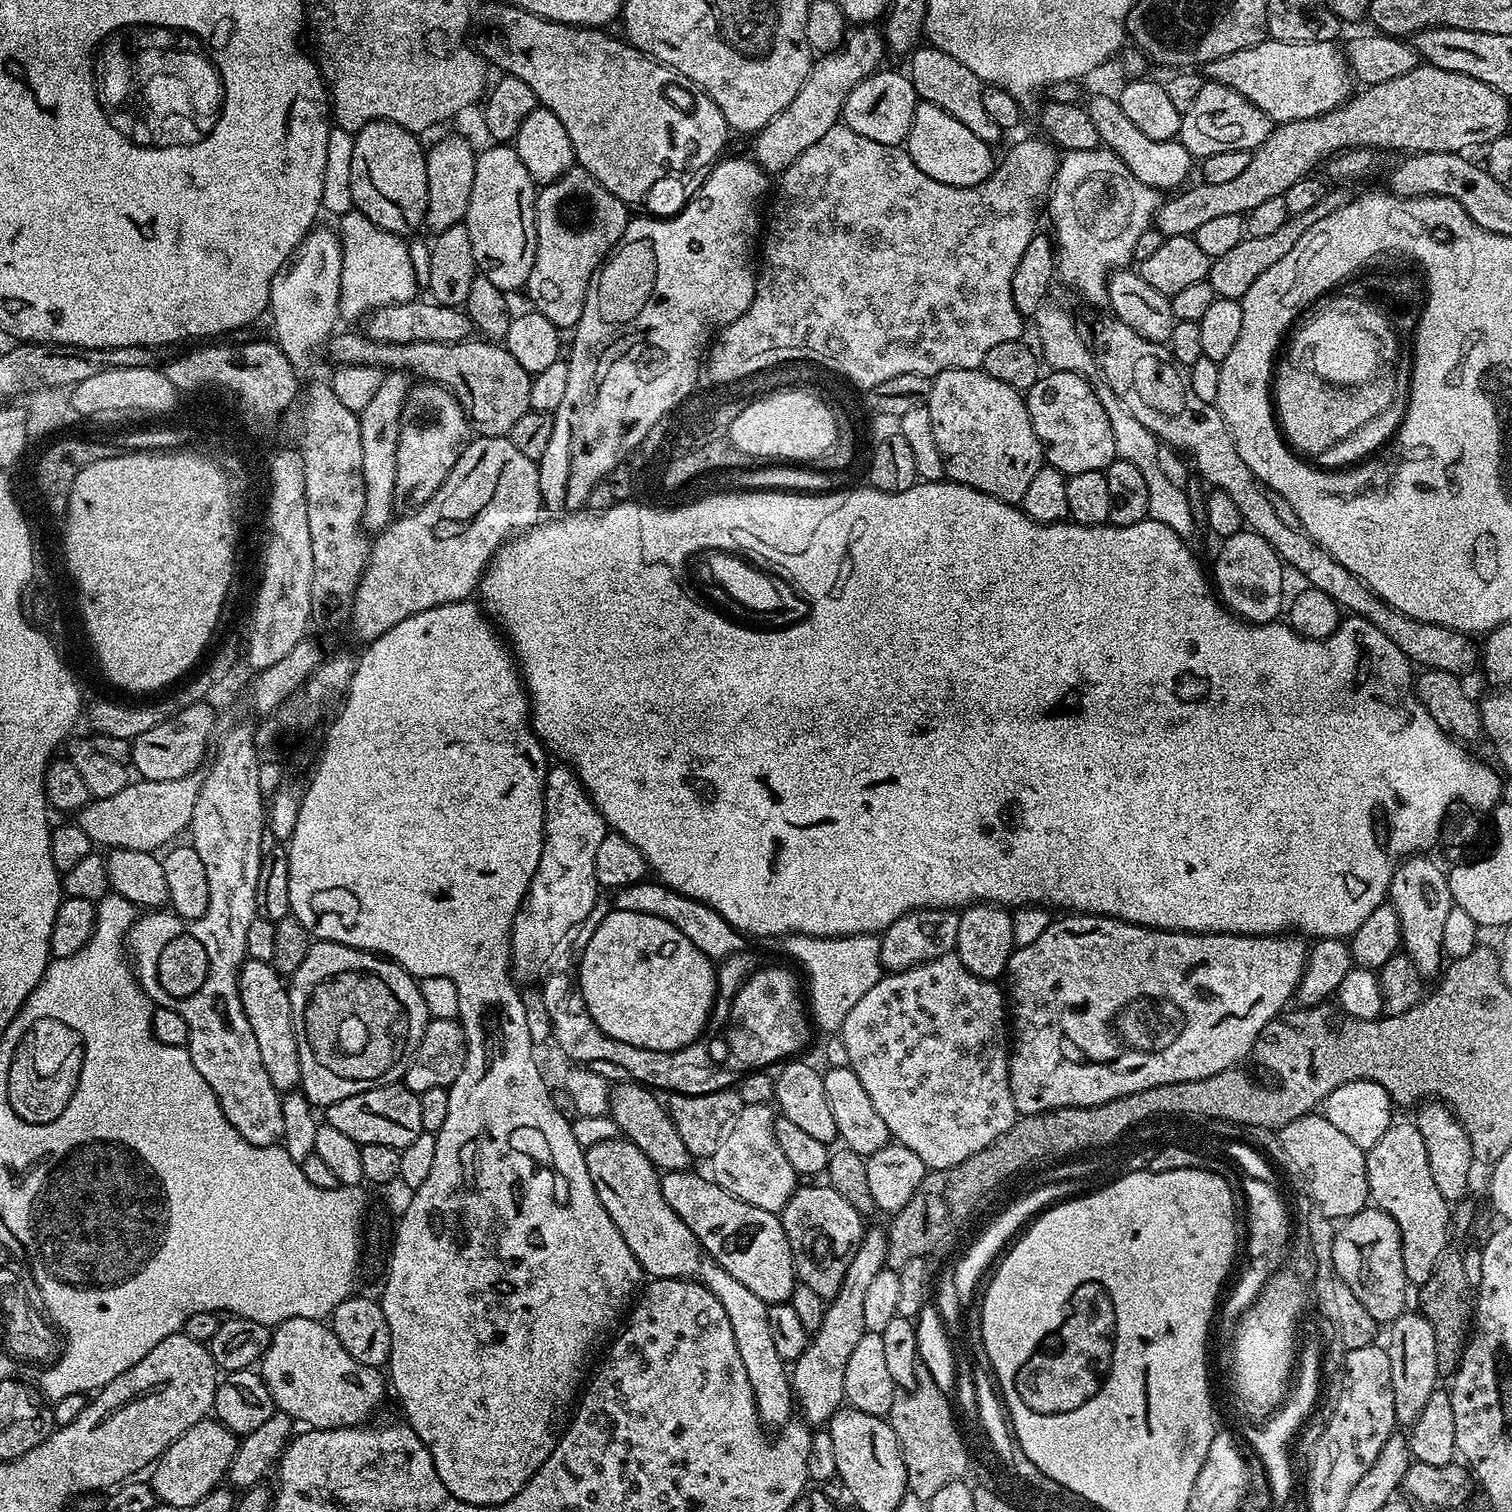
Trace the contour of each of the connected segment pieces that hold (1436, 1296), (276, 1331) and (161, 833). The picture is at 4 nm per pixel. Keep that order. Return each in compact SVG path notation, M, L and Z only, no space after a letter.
M1454 1248L1447 1249L1435 1264L1430 1278L1420 1286L1419 1292L1419 1311L1434 1328L1439 1377L1451 1377L1460 1366L1474 1314L1472 1289L1466 1280L1461 1253L1458 1250L1454 1251Z
M290 1318L275 1325L258 1371L277 1409L312 1430L361 1425L386 1392L385 1373L350 1358L324 1320Z
M200 770L191 772L190 775L177 780L133 779L122 790L118 790L118 794L114 794L110 798L89 799L88 805L80 809L78 813L80 829L86 833L86 838L92 840L93 845L100 847L101 844L104 850L125 848L126 850L155 853L157 850L171 845L175 841L172 839L179 832L187 833L189 831L194 814L194 802L198 802L198 794L202 790L203 781L204 772Z

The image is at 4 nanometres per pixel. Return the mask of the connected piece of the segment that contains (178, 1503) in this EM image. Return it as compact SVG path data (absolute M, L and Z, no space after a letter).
M205 1418L190 1426L190 1430L186 1430L186 1434L179 1436L165 1450L151 1469L150 1483L157 1501L178 1510L193 1508L202 1498L206 1498L206 1494L221 1487L236 1453L237 1443L236 1435L215 1418Z

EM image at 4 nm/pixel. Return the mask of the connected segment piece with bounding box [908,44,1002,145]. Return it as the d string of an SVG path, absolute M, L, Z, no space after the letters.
M931 45L917 47L910 56L910 70L908 69L909 80L916 90L917 97L928 104L938 105L942 110L946 110L952 117L958 119L962 126L976 138L993 145L1002 136L1002 130L996 122L991 121L990 114L983 107L982 90L984 83L972 70L967 69L962 62L956 58Z

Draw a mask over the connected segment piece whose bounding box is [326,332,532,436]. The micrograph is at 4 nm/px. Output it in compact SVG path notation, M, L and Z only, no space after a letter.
M336 332L329 337L326 352L329 352L334 364L338 366L368 365L385 370L414 372L431 383L443 385L459 398L477 435L509 435L514 423L529 411L531 373L515 361L507 347L493 341L469 338L458 343L436 343L429 340L394 343L371 339L362 332Z

